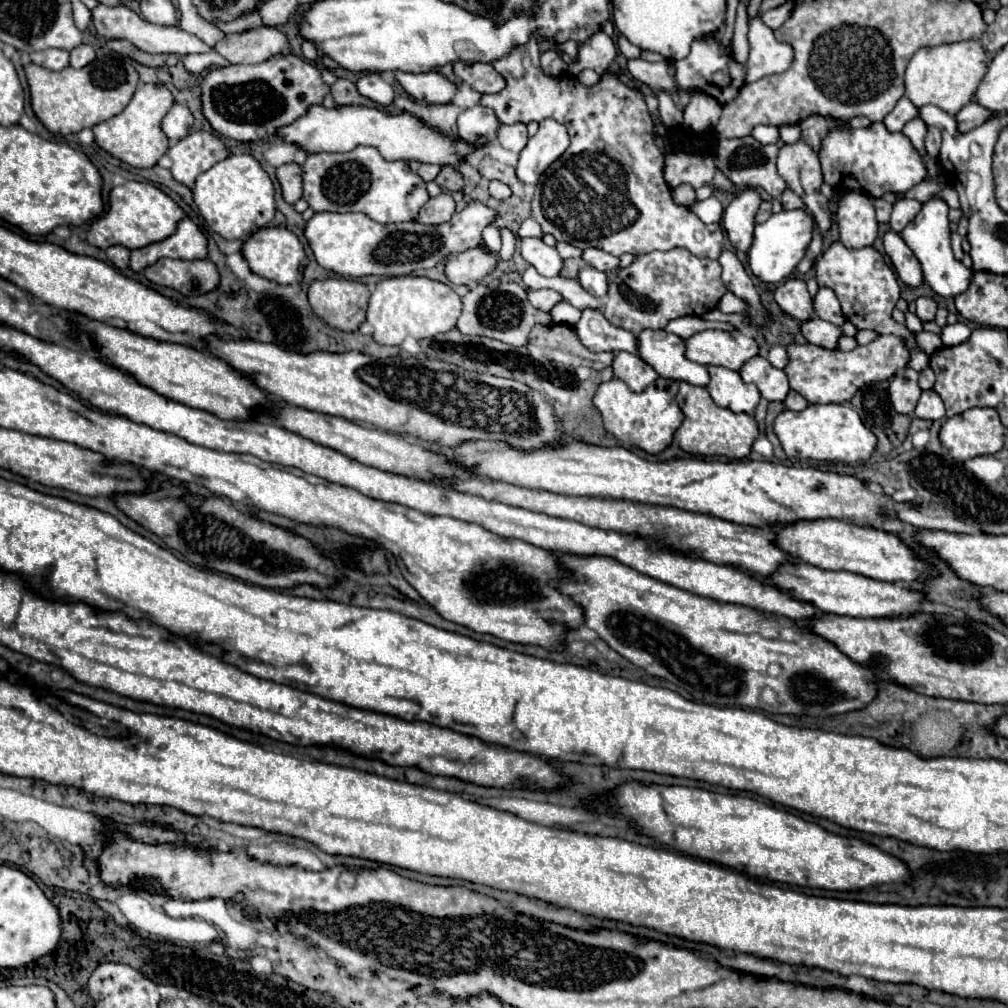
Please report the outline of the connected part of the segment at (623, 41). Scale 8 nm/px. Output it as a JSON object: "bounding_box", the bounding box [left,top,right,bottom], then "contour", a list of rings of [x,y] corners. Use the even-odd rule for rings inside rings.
{"bounding_box":[619,36,641,58],"contour":[[[619,36],[619,50],[623,52],[623,56],[625,58],[639,58],[639,54],[641,54],[641,50],[637,48],[637,46],[633,46],[625,36]]]}

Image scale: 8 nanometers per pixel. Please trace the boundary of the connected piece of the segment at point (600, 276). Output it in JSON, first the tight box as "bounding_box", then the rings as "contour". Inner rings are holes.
{"bounding_box":[579,268,609,298],"contour":[[[585,268],[579,272],[579,284],[583,284],[583,288],[587,288],[587,292],[591,292],[593,296],[605,298],[609,288],[609,278],[605,272],[599,272],[597,268]]]}

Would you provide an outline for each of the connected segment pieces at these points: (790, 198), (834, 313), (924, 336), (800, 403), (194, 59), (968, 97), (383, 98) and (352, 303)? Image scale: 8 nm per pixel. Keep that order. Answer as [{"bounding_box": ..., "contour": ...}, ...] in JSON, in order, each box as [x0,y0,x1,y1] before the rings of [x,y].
[{"bounding_box":[781,188,805,210],"contour":[[[789,188],[783,192],[781,204],[783,204],[783,208],[785,208],[785,210],[793,210],[793,208],[805,208],[803,200],[799,200],[799,196],[795,196],[795,192],[791,192]]]},{"bounding_box":[813,288,847,326],"contour":[[[819,288],[813,302],[815,302],[815,314],[821,320],[827,320],[835,326],[841,326],[847,320],[841,306],[839,306],[839,300],[831,288]]]},{"bounding_box":[915,332,943,354],"contour":[[[921,332],[915,336],[917,338],[917,344],[927,352],[927,354],[933,354],[935,350],[939,350],[943,346],[941,338],[937,334],[931,334],[931,332]]]},{"bounding_box":[785,390,809,412],"contour":[[[791,390],[791,392],[789,392],[789,396],[787,396],[787,400],[785,400],[785,406],[787,406],[789,410],[799,412],[799,410],[805,410],[805,408],[809,406],[809,402],[807,402],[799,392]]]},{"bounding_box":[183,50,231,74],"contour":[[[215,50],[209,54],[189,54],[183,58],[183,66],[187,72],[191,74],[199,74],[211,66],[231,66],[229,60],[225,60],[221,54],[217,54]]]},{"bounding_box":[905,40,987,116],"contour":[[[967,40],[967,42],[955,42],[955,44],[941,44],[933,48],[921,48],[913,54],[913,58],[907,64],[905,72],[905,96],[917,106],[933,104],[945,110],[947,114],[955,116],[963,104],[969,104],[973,100],[975,88],[983,80],[987,72],[987,54],[981,46],[981,42]]]},{"bounding_box":[357,74,395,106],"contour":[[[367,74],[357,82],[357,90],[361,96],[369,98],[379,106],[389,106],[395,100],[395,90],[387,84],[379,74]]]},{"bounding_box":[309,278,369,332],"contour":[[[347,278],[315,280],[309,286],[309,304],[313,312],[333,328],[357,332],[365,320],[369,288],[363,282]]]}]

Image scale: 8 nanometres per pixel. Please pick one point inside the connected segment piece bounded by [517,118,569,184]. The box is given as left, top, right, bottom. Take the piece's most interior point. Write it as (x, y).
(551, 141)

